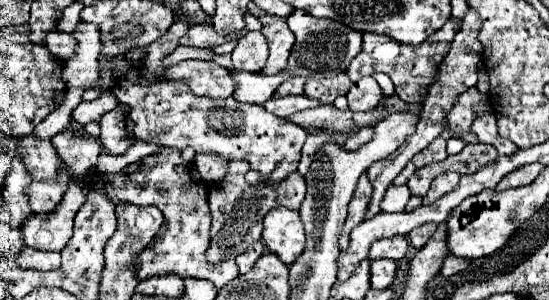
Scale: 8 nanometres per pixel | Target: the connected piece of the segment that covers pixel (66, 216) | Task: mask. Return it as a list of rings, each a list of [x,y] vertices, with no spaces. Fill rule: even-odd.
[[[71,181],[61,205],[53,213],[33,213],[23,225],[25,245],[45,251],[61,251],[73,233],[73,217],[87,197],[87,187]]]

